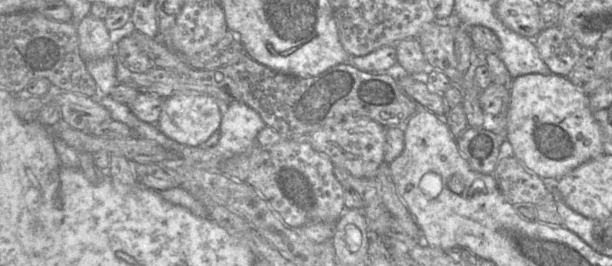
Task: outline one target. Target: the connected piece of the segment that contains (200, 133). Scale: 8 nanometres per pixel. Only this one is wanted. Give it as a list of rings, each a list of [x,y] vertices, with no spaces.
[[[179,93],[165,99],[156,125],[168,138],[187,146],[200,146],[220,129],[222,111],[216,99],[205,94]]]

